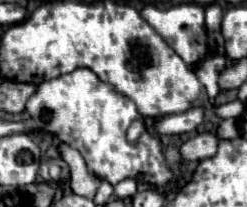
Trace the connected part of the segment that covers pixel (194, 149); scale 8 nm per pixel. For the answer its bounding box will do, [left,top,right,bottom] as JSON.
[181,132,219,160]

